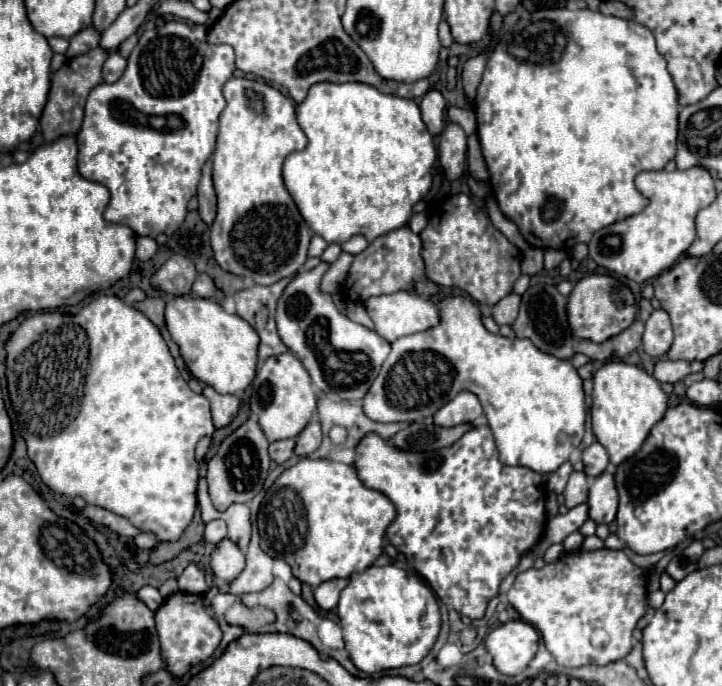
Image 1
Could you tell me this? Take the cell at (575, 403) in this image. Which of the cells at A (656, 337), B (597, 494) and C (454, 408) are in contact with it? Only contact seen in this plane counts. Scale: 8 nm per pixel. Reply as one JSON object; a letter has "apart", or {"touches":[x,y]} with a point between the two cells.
{"A":"apart","B":"apart","C":{"touches":[459,393]}}

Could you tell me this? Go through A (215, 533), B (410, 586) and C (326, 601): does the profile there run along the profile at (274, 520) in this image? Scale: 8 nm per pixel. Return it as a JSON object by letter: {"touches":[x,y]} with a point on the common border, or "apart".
{"A":"apart","B":{"touches":[362,571]},"C":{"touches":[330,579]}}

